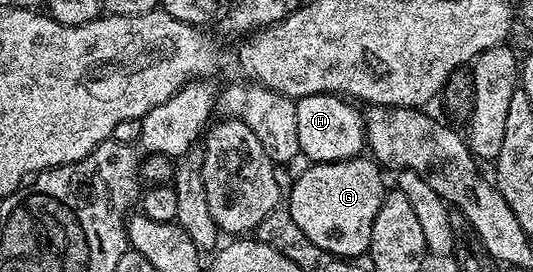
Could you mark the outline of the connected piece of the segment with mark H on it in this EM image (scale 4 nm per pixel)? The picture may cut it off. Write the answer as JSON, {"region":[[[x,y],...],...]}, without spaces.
{"region":[[[312,94],[311,96],[299,96],[296,100],[296,138],[298,139],[298,150],[303,157],[307,156],[307,161],[316,164],[327,164],[328,162],[336,162],[337,160],[353,160],[363,155],[366,148],[366,121],[361,111],[357,112],[353,108],[355,105],[349,99],[343,98],[338,94]]]}

